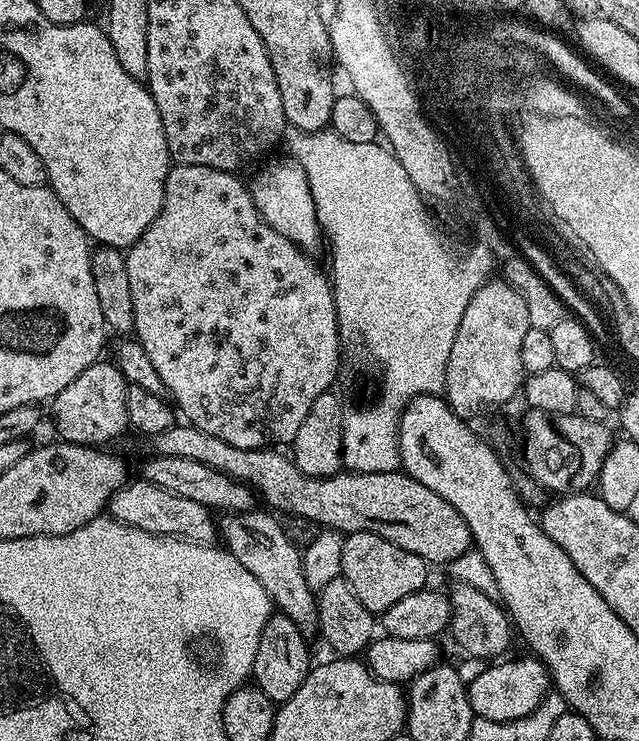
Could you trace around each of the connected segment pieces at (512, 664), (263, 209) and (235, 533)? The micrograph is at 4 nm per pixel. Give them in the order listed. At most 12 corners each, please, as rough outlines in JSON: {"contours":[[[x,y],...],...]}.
{"contours":[[[542,660],[487,665],[467,683],[479,719],[516,721],[549,695]],[[297,160],[261,163],[254,206],[305,250],[322,233],[306,170]],[[271,511],[233,512],[219,539],[305,638],[320,627],[301,549]]]}

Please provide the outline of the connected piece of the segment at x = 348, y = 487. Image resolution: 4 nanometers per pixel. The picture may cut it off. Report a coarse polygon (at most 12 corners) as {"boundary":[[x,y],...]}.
{"boundary":[[177,422],[151,451],[242,481],[269,509],[449,566],[458,510],[403,470],[307,476]]}

